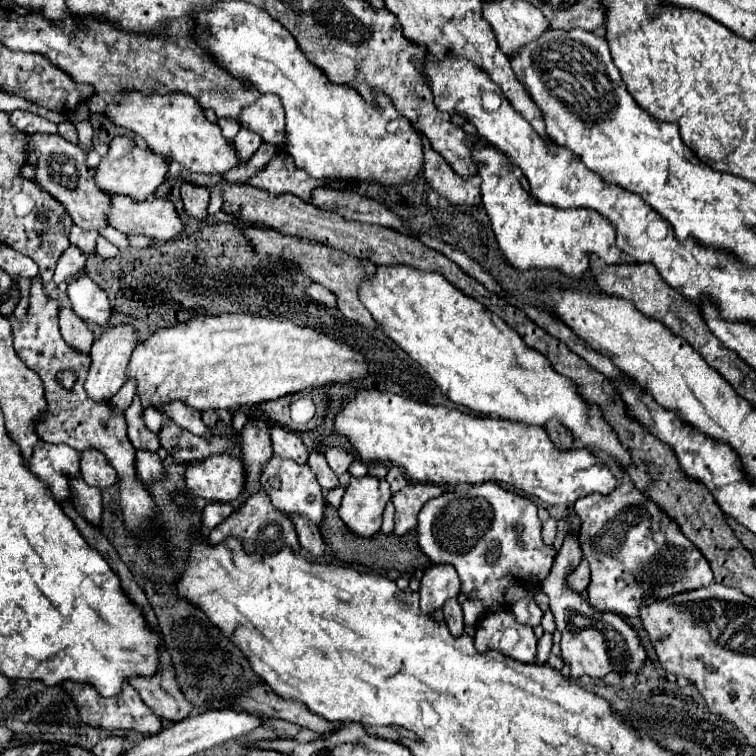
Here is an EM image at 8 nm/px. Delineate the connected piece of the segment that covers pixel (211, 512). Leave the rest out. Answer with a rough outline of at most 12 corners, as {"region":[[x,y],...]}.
{"region":[[206,504],[200,516],[208,532],[224,522],[234,508],[230,504]]}

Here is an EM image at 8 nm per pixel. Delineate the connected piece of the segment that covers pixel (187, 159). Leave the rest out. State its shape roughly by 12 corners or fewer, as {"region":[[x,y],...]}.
{"region":[[124,94],[106,116],[168,162],[240,164],[192,96]]}

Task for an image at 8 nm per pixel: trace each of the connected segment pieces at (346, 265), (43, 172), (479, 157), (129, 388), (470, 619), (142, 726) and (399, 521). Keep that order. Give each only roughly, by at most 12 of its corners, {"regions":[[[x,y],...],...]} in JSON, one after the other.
{"regions":[[[244,224],[260,254],[300,264],[332,290],[346,319],[382,330],[358,298],[372,262]],[[32,134],[34,180],[78,228],[110,226],[86,152],[60,134]],[[496,148],[482,204],[516,270],[582,278],[590,254],[620,260],[614,226],[592,210],[540,204]],[[126,384],[112,396],[110,408],[124,412],[132,404],[136,386]],[[470,600],[462,604],[466,626],[476,626],[484,616],[480,604]],[[64,682],[84,724],[156,734],[162,720],[128,682],[118,696]],[[408,484],[392,502],[394,534],[418,526],[424,502],[442,496],[436,484]]]}

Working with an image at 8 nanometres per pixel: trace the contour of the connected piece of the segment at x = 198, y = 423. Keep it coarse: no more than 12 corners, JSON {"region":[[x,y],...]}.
{"region":[[168,404],[164,414],[180,428],[212,438],[202,414],[186,404]]}

